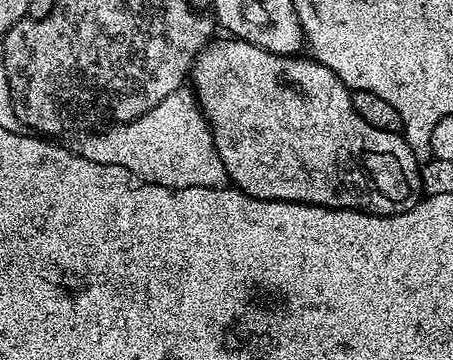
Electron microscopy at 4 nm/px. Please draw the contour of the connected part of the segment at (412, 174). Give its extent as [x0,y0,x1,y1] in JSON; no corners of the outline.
[189,40,423,215]

